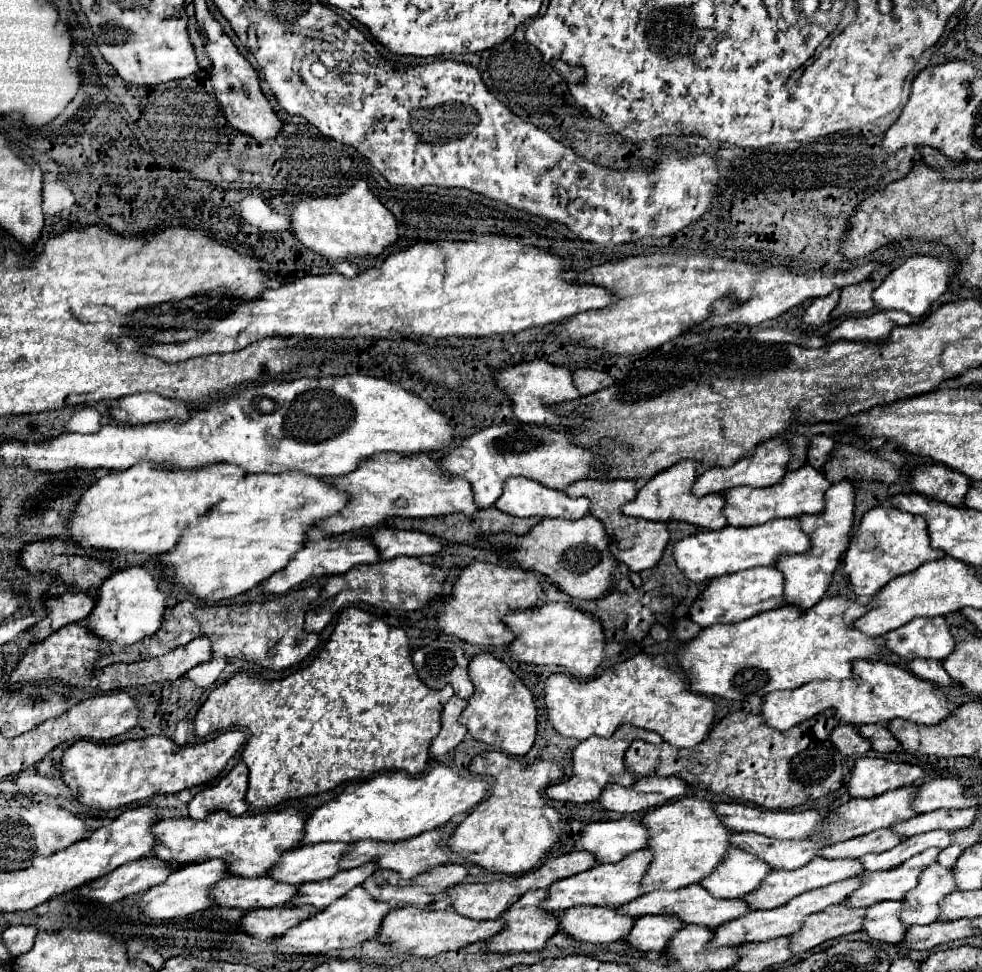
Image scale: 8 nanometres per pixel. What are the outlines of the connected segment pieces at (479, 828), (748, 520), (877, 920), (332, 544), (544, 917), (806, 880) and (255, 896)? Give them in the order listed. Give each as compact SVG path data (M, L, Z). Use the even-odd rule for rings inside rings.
M483 752L471 760L469 770L495 778L491 794L455 828L447 846L463 860L487 872L523 874L535 868L537 860L549 854L549 848L555 846L561 834L557 810L543 802L545 788L563 780L561 768L555 762L537 760L535 764L523 764L503 752Z
M805 464L799 470L787 472L777 484L769 488L739 486L739 488L731 488L723 492L723 498L725 498L723 516L729 526L757 526L773 518L795 518L799 514L819 514L825 508L823 496L829 486L831 482L827 482L819 470Z
M879 902L867 908L867 914L863 916L863 932L873 942L885 942L885 944L899 944L905 938L907 926L899 920L901 914L901 902Z
M323 538L323 540L307 540L307 546L303 546L303 550L299 554L295 554L295 558L291 558L291 562L287 564L287 570L281 570L279 574L273 574L271 578L267 578L267 582L261 582L259 588L263 594L285 594L293 588L297 588L299 584L311 580L311 578L321 578L321 576L331 576L331 574L343 574L347 570L351 570L353 566L359 564L375 564L379 562L379 552L373 546L371 540L367 538L345 538L345 540L335 540L335 538Z
M533 890L533 892L527 892L523 898L519 898L511 908L507 908L503 912L503 920L505 920L505 926L499 934L491 936L487 940L487 950L491 952L497 952L497 954L507 954L507 952L535 952L535 950L541 950L545 946L545 942L557 932L557 926L559 926L559 912L553 914L553 912L547 912L547 910L541 910L539 904L547 898L547 890Z
M815 858L815 862L809 862L807 866L801 866L799 870L773 870L771 874L767 874L767 878L763 878L763 886L759 886L759 890L753 890L751 894L745 894L743 900L751 902L751 906L755 906L757 910L771 910L777 906L787 904L791 898L815 890L815 888L823 888L829 886L833 882L845 880L845 878L853 878L855 874L861 874L863 866L859 860L827 860L827 858Z
M227 876L221 878L217 886L211 886L211 896L213 904L223 908L241 908L241 910L275 908L295 898L297 886L277 882L269 876L257 878Z

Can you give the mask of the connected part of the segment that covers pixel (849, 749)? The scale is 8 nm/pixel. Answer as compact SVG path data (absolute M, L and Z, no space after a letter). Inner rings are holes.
M841 724L831 732L833 746L843 756L863 756L871 750L871 744L859 736L859 730L851 724Z

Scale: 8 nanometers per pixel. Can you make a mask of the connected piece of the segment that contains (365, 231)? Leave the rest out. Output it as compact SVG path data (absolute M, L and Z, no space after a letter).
M357 180L353 188L349 188L341 196L321 196L321 198L301 198L293 204L293 220L291 220L291 232L297 236L301 244L305 244L315 254L321 254L331 260L347 260L347 262L361 262L367 256L377 258L383 254L383 250L399 240L397 232L397 220L395 216L377 200L377 196L369 190L365 180Z

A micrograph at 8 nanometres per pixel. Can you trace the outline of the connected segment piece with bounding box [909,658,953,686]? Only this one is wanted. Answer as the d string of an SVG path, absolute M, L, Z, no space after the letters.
M917 658L917 660L909 662L909 668L911 668L911 672L915 672L923 680L929 680L929 682L935 682L941 686L953 686L951 678L945 674L945 668L935 660Z

